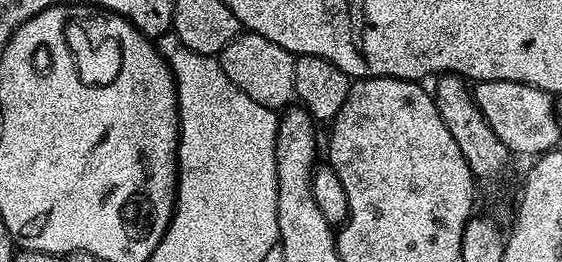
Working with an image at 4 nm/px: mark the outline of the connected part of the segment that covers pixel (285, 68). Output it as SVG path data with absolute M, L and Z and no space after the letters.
M241 33L226 45L219 56L222 73L246 93L246 97L258 101L258 105L266 105L271 111L279 112L293 102L294 65L296 59L289 51L282 49L282 45L274 45L274 41L266 41L266 37L251 33Z

